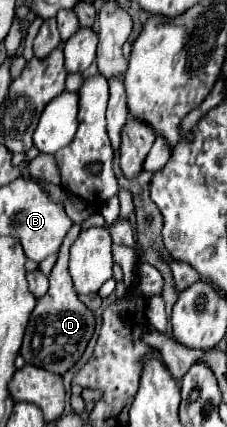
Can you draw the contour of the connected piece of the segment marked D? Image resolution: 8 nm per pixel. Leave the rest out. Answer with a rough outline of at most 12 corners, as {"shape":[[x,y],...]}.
{"shape":[[74,196],[76,224],[60,246],[50,288],[32,310],[20,354],[64,374],[94,334],[94,314],[78,300],[68,252],[90,208]]}

